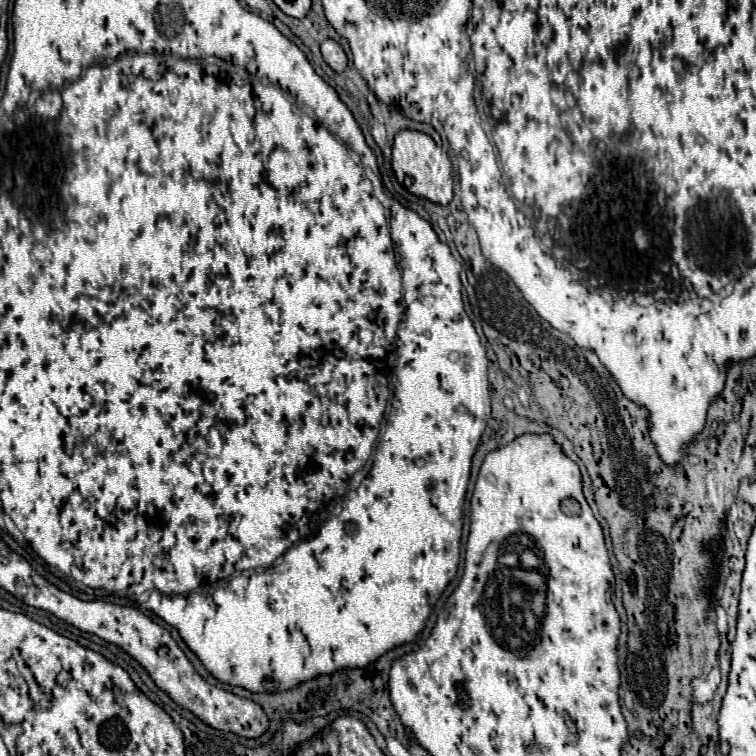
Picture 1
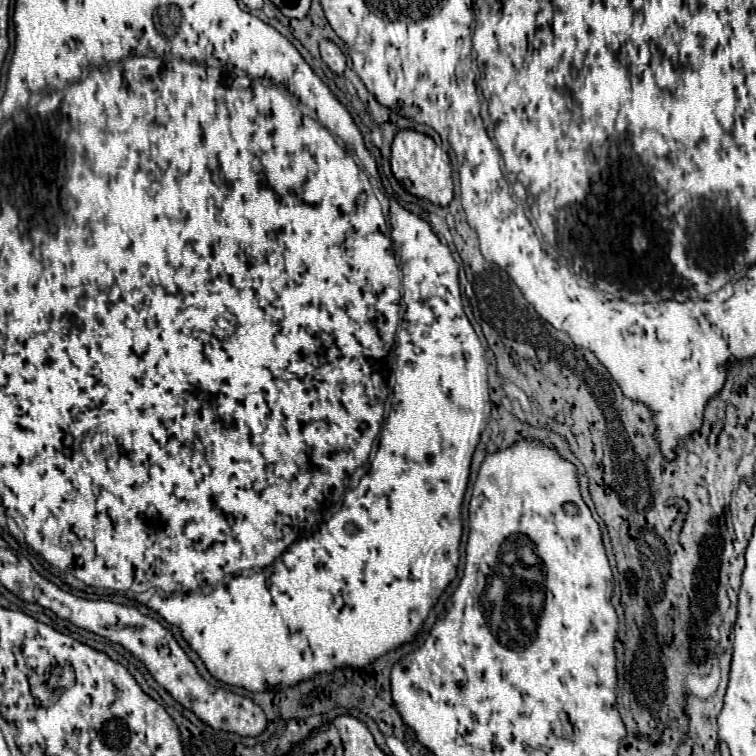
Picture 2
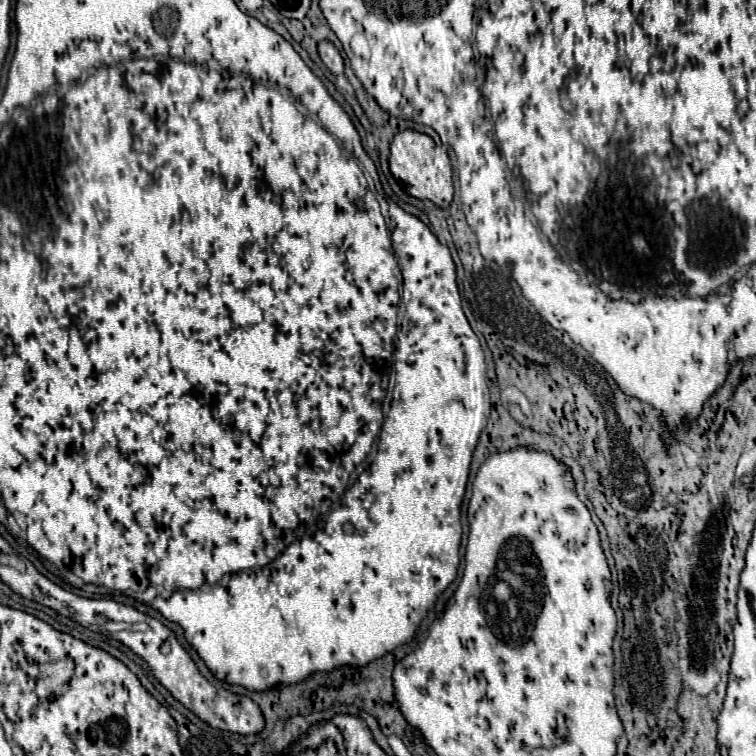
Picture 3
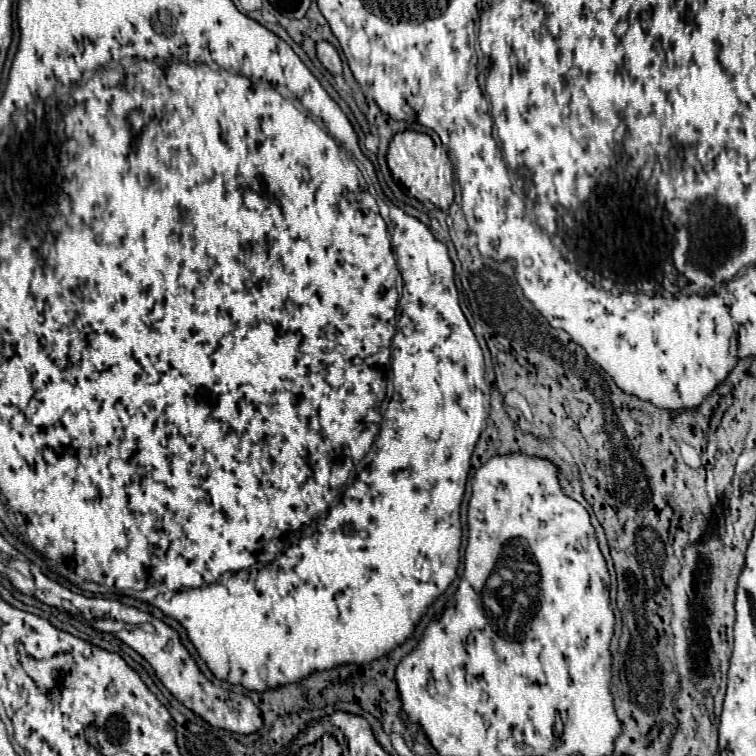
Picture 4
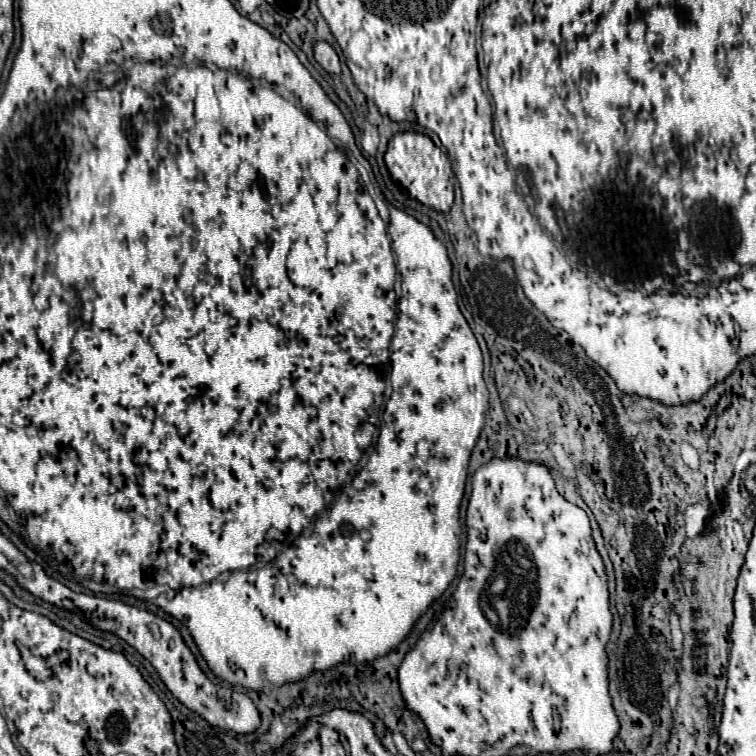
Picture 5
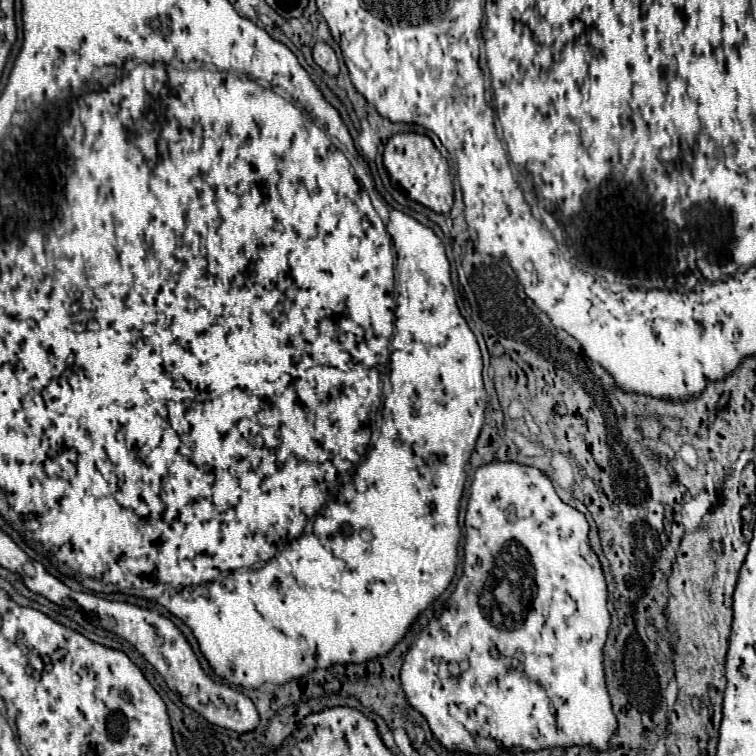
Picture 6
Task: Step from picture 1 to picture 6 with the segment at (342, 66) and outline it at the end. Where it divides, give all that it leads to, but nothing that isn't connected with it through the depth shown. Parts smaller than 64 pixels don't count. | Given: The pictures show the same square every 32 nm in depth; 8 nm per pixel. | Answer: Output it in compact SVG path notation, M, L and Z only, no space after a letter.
M316 42L314 48L312 48L312 56L314 56L314 62L330 76L336 76L338 74L338 58L334 54L334 50L326 44L326 42Z

